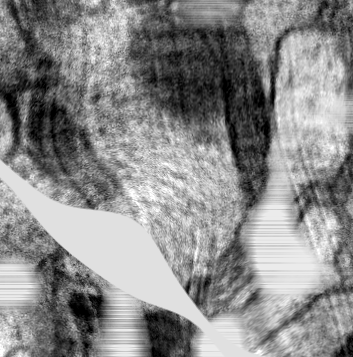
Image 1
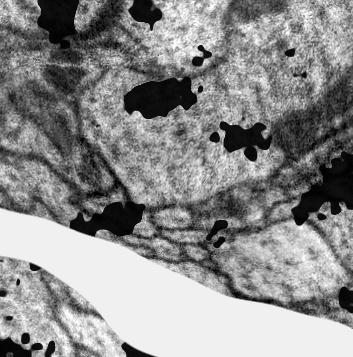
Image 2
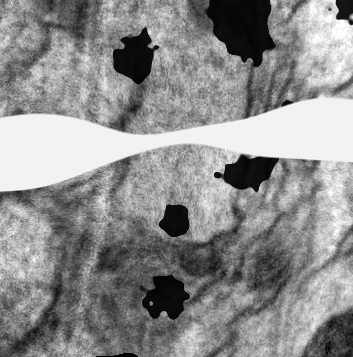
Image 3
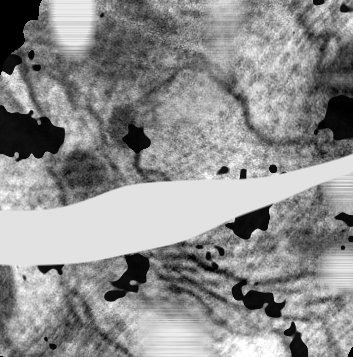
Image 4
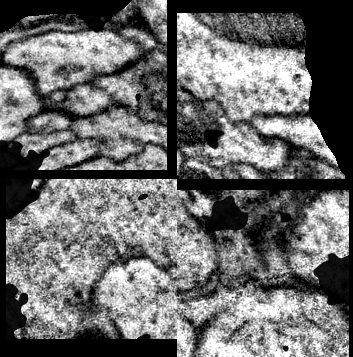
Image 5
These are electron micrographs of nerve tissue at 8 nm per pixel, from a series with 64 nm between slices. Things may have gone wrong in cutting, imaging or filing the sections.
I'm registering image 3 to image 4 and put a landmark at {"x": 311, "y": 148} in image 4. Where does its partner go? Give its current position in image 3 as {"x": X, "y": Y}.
{"x": 137, "y": 15}

